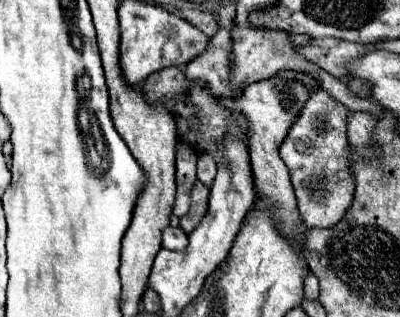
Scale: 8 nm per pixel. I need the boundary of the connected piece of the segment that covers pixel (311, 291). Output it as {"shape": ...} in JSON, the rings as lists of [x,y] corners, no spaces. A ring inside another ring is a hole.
{"shape":[[[308,271],[306,279],[304,279],[304,291],[308,299],[318,299],[318,279],[312,271]]]}

